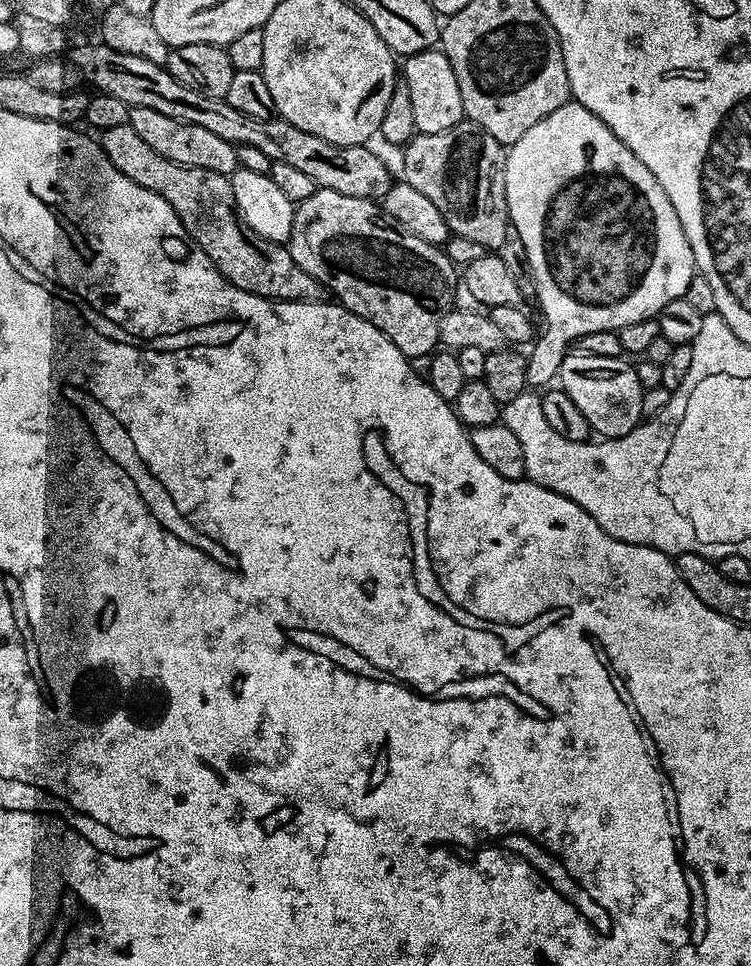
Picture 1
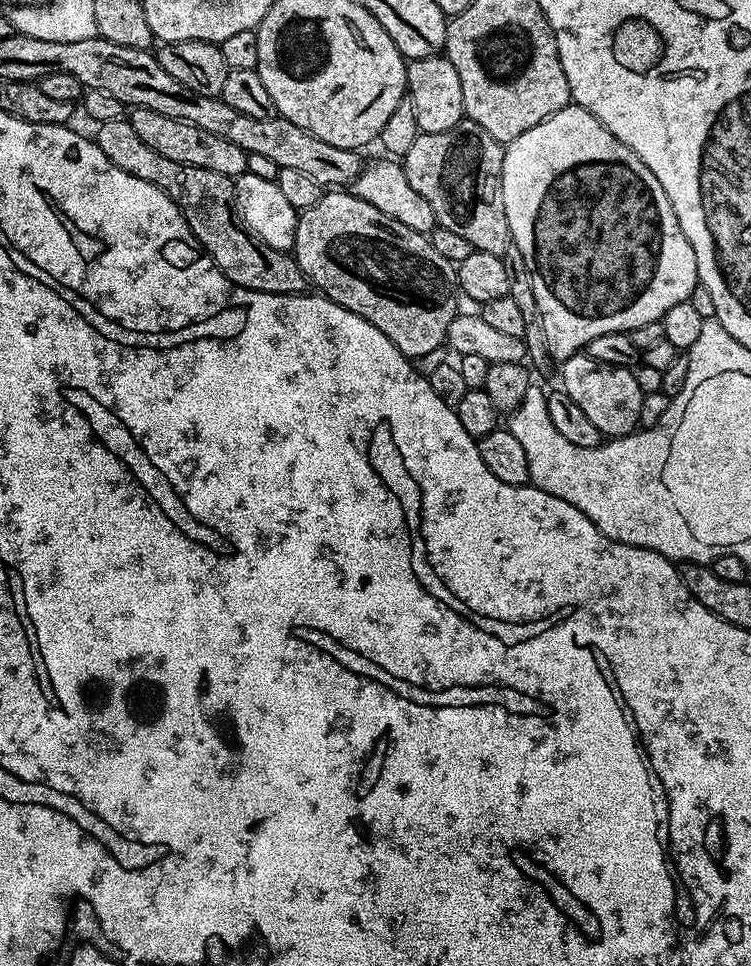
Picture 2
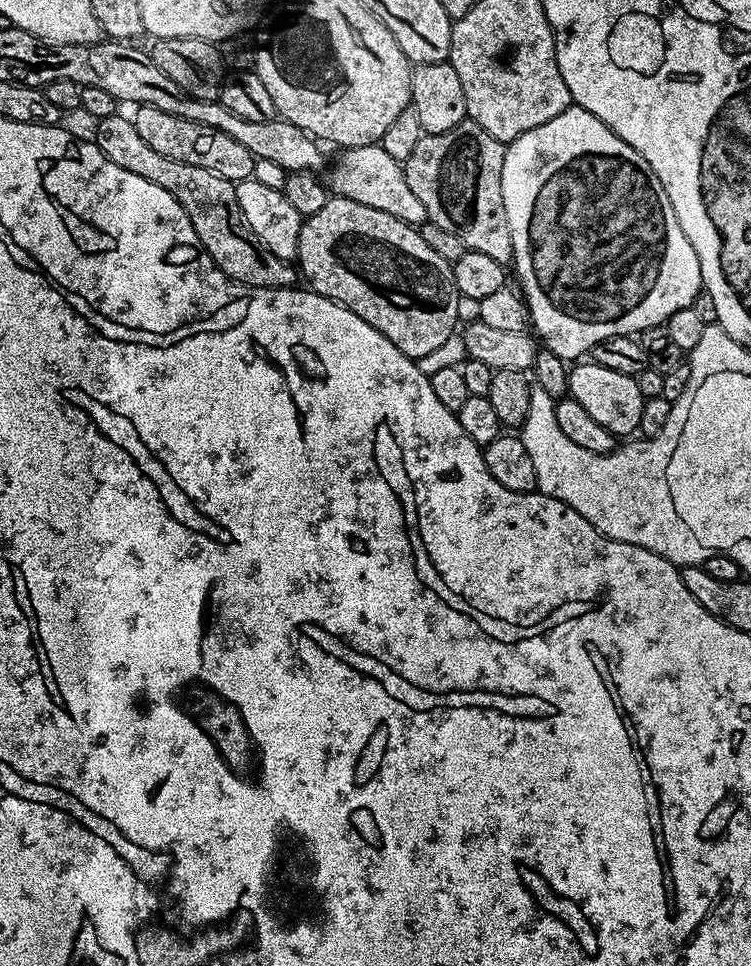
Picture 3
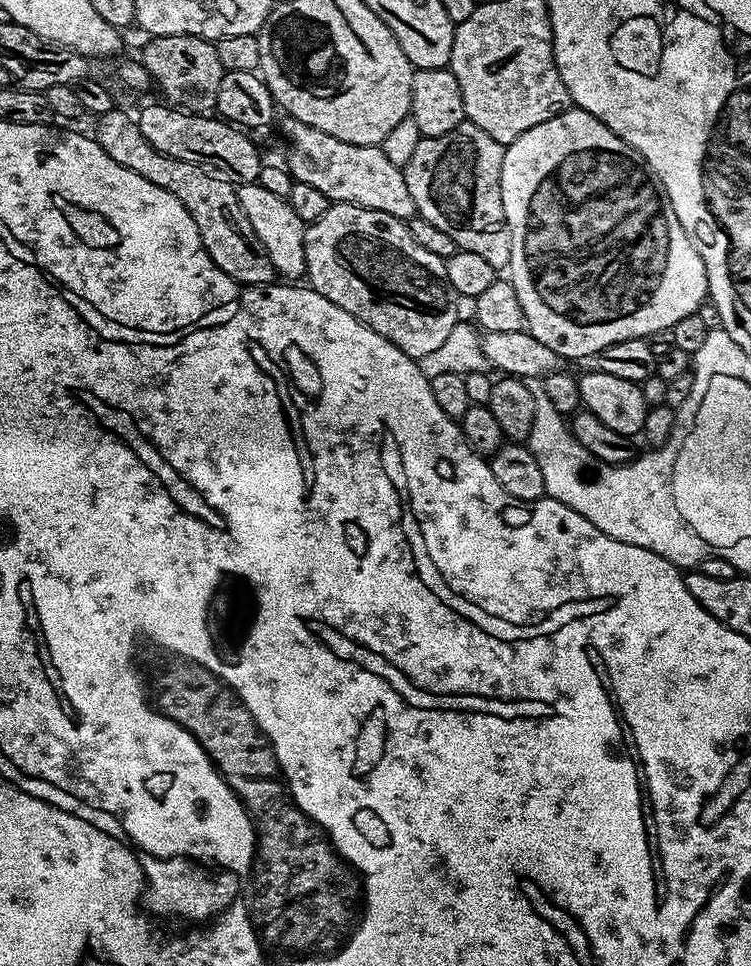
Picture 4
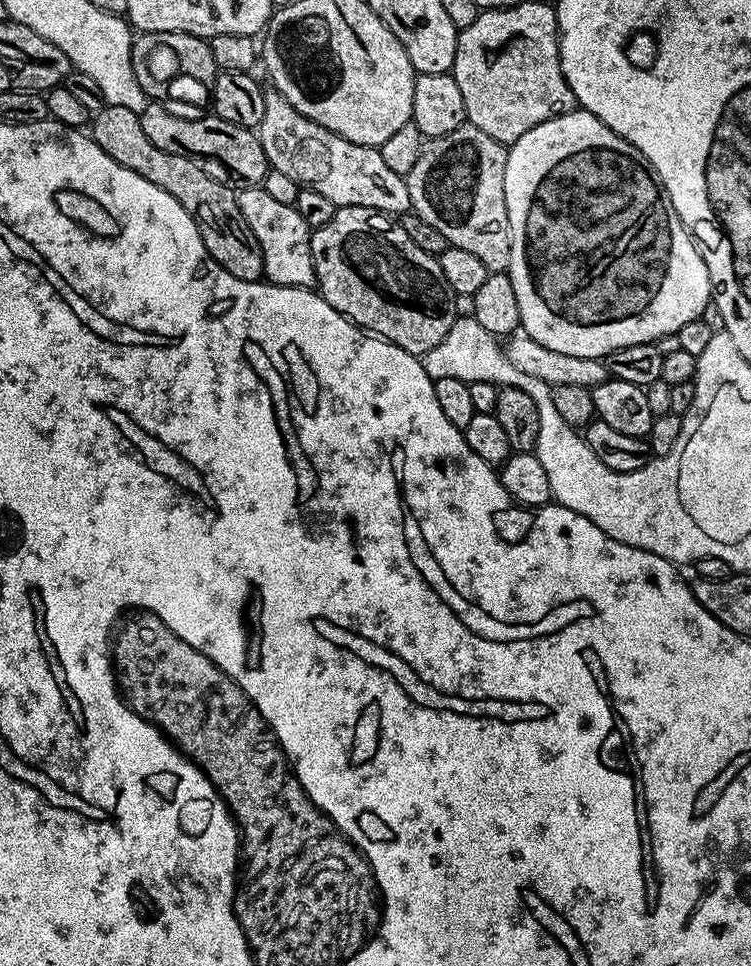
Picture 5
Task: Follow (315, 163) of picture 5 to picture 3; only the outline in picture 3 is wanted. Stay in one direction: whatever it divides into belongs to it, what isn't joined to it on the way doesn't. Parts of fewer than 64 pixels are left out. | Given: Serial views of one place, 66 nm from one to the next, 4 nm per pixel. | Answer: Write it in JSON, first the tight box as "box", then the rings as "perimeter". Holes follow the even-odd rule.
{"box":[326,144,428,226],"perimeter":[[[379,144],[345,148],[339,155],[340,165],[326,176],[332,196],[350,198],[354,202],[362,202],[362,206],[374,206],[374,210],[382,210],[382,214],[390,214],[413,226],[428,220],[426,206],[422,206],[414,190],[410,190],[410,182],[406,182],[403,163],[390,158],[390,154],[386,154]]]}

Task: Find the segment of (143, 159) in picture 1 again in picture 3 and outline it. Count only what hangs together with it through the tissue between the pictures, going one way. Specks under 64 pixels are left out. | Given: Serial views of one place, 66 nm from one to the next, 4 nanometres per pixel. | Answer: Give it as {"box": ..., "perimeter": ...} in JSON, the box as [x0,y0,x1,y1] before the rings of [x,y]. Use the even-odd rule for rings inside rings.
{"box":[94,115,297,288],"perimeter":[[[127,115],[107,116],[95,121],[94,127],[94,143],[98,150],[102,150],[102,154],[106,154],[106,158],[110,158],[110,162],[122,166],[122,170],[130,170],[130,174],[138,174],[138,178],[146,178],[146,182],[154,182],[154,186],[162,186],[166,194],[179,202],[182,210],[186,210],[194,226],[194,234],[202,242],[206,254],[210,254],[216,267],[222,269],[231,280],[255,288],[291,288],[297,283],[297,269],[289,261],[278,258],[278,254],[270,254],[270,250],[262,246],[258,234],[248,228],[242,206],[238,206],[236,184],[233,181],[210,170],[202,170],[202,166],[174,162],[174,158],[158,154],[158,150],[152,149],[138,135],[138,130],[134,130]]]}

